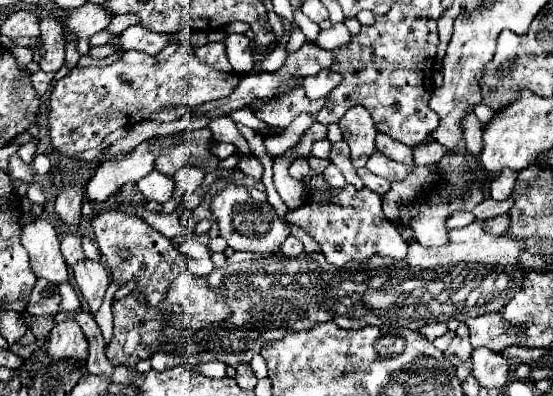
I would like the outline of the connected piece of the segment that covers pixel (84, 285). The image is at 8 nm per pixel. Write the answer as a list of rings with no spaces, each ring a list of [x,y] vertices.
[[[84,259],[82,263],[76,263],[72,267],[74,273],[74,281],[82,293],[82,297],[86,299],[86,303],[90,305],[90,311],[96,313],[98,307],[102,305],[102,297],[110,285],[110,277],[106,273],[106,269],[102,267],[102,263],[98,259]]]

